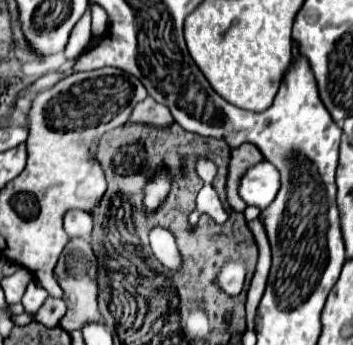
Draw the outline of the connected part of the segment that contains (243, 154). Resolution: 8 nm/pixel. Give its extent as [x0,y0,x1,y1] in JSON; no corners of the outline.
[225,144,263,212]

